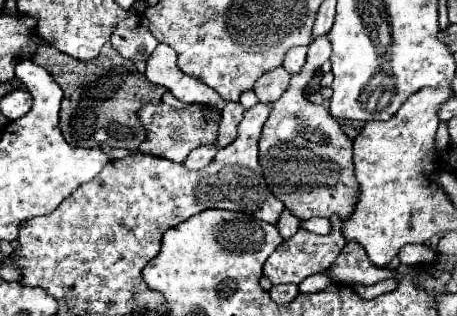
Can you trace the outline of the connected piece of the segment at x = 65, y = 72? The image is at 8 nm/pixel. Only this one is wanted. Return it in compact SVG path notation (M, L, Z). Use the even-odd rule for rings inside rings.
M110 43L102 47L96 61L78 61L60 53L58 49L52 49L50 45L40 45L32 61L44 67L64 91L60 105L60 131L70 145L106 145L138 151L138 145L144 141L146 133L136 117L136 111L146 103L158 103L166 93L162 85L150 83L144 75L140 75L136 65L120 57Z

